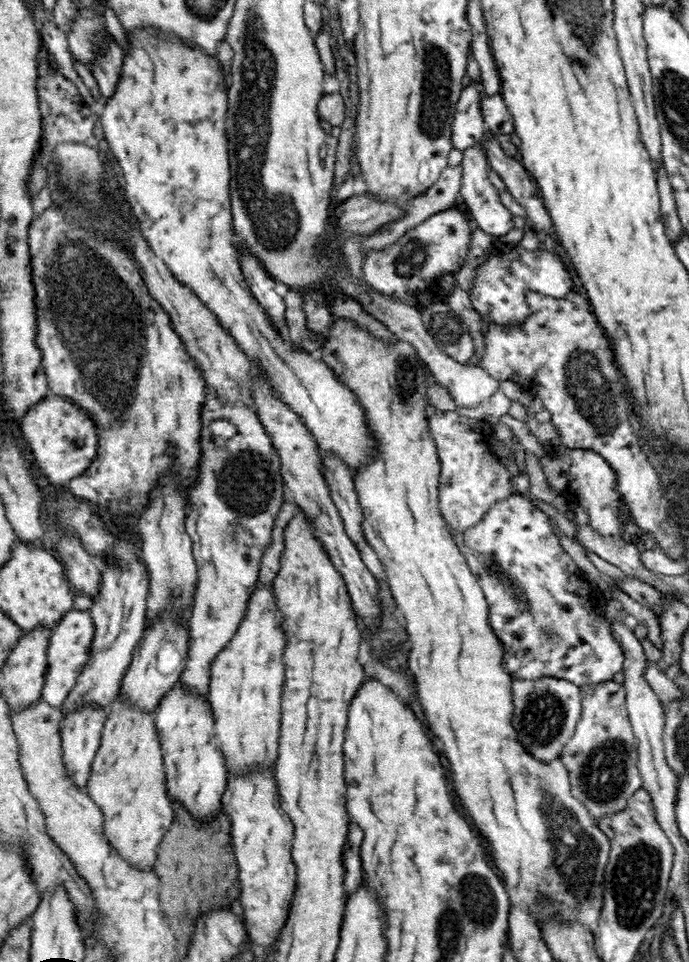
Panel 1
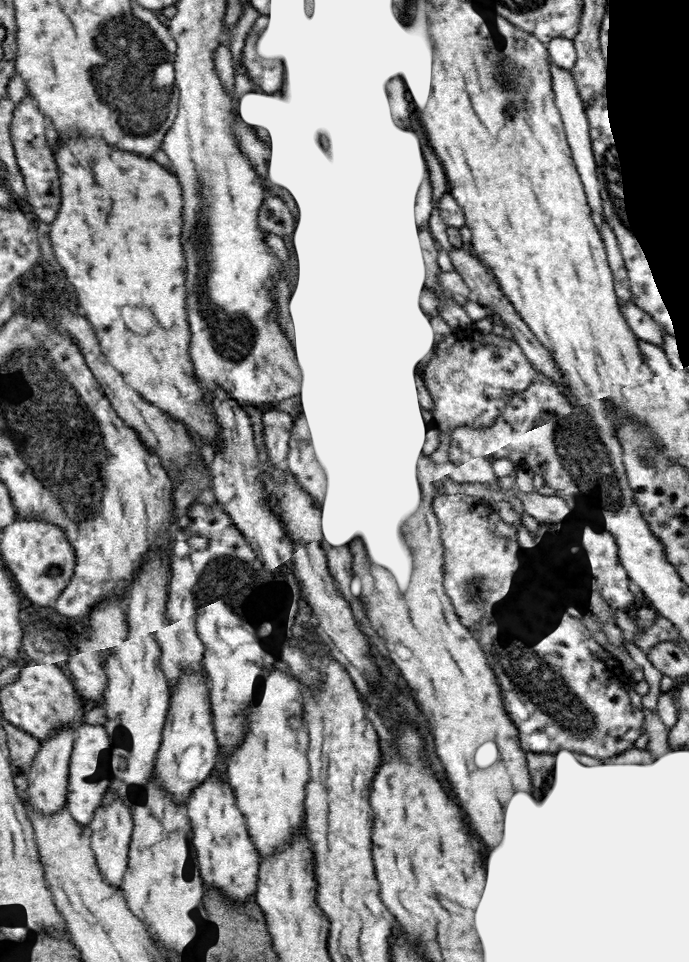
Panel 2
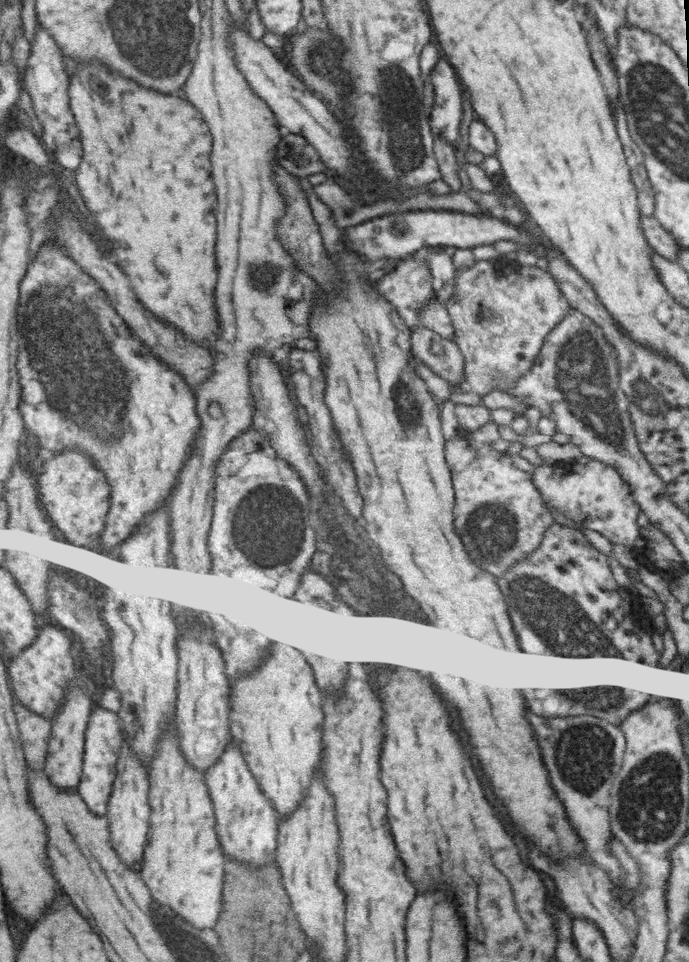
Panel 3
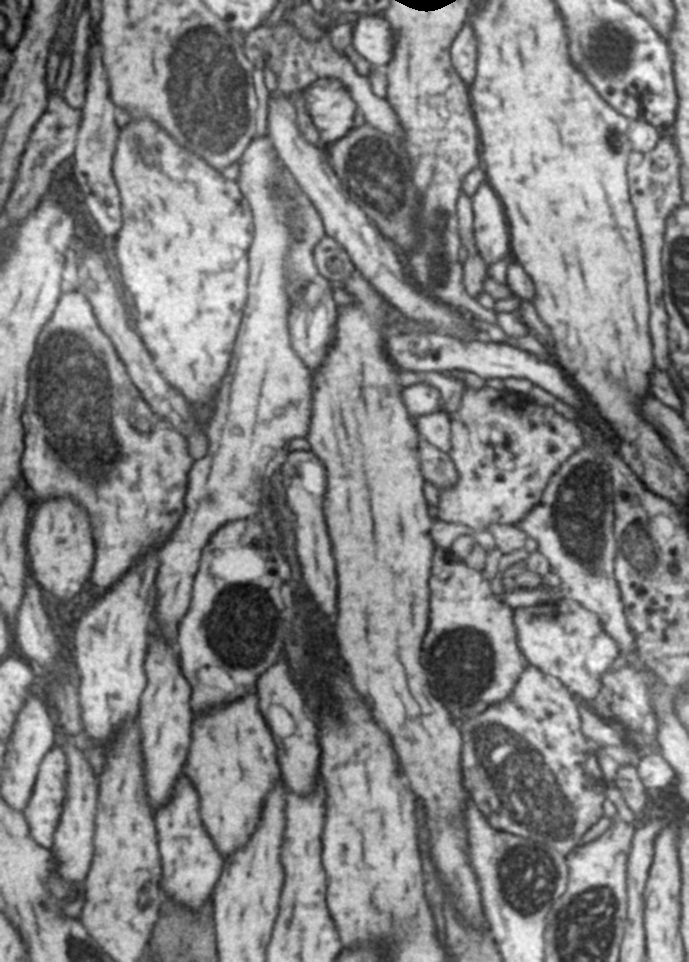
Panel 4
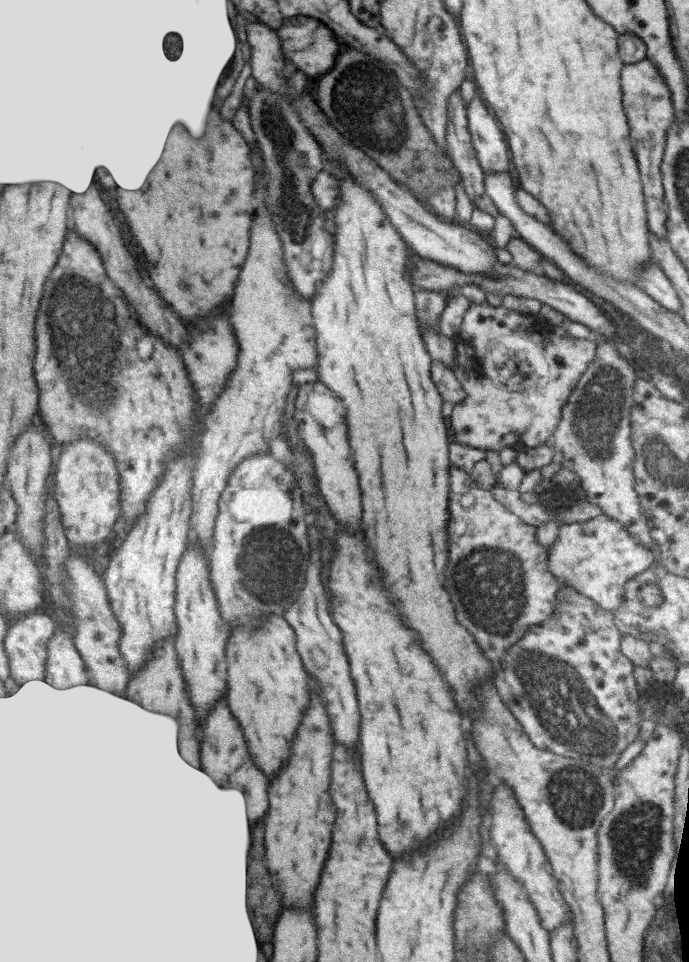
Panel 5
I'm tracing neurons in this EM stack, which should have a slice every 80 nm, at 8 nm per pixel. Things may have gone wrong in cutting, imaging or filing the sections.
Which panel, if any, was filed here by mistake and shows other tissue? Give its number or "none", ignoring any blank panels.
none

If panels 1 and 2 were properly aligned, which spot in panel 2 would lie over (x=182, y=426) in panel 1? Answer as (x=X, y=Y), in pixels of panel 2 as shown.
(x=156, y=544)

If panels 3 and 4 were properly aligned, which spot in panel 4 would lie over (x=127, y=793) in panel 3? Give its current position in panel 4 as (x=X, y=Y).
(x=72, y=830)

